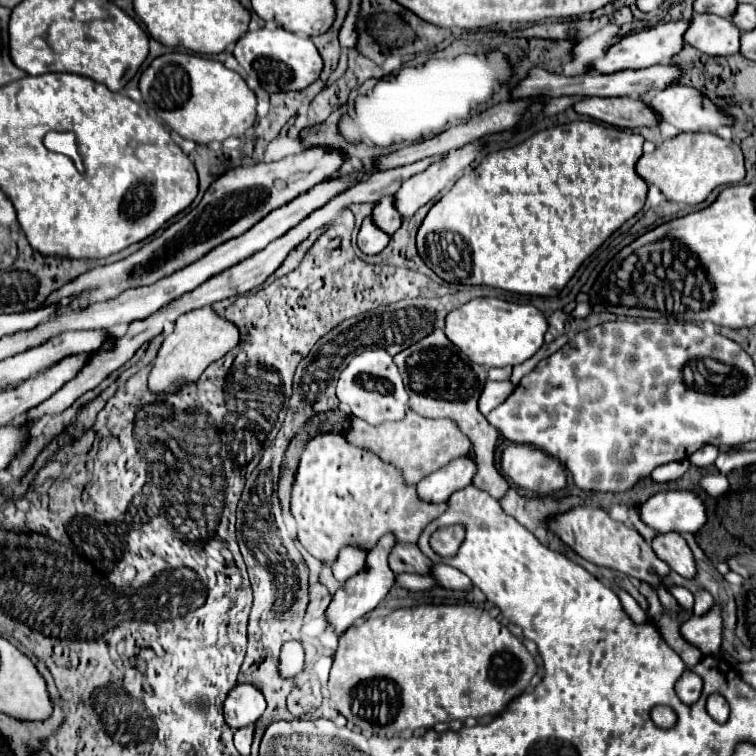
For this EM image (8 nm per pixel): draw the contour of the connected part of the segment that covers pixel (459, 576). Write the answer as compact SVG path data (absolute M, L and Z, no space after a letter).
M433 565L431 577L437 581L437 587L449 591L465 591L471 587L471 579L467 579L467 575L463 575L459 569L451 565Z

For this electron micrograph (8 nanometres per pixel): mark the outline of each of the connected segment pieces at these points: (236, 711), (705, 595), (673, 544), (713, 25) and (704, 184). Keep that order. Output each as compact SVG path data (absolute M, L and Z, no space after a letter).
M237 683L235 689L227 693L227 699L223 701L223 715L231 729L247 727L255 723L265 711L265 699L263 693L249 683Z
M699 589L697 593L695 593L695 607L693 607L693 611L695 611L695 615L703 615L703 613L707 613L711 607L713 607L713 597L711 597L711 593L707 591L707 589Z
M667 533L667 535L655 535L651 541L653 551L659 559L663 559L673 571L677 571L683 577L695 575L695 561L691 555L691 549L683 535L679 533Z
M697 13L693 15L691 27L683 37L685 43L707 55L733 55L739 53L741 31L733 25L731 19L711 13Z
M679 133L677 137L663 141L651 155L643 155L637 161L637 173L645 181L657 185L669 201L687 205L705 201L719 185L739 183L745 179L741 147L715 133Z

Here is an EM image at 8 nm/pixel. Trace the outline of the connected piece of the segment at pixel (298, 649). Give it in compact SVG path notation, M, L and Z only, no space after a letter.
M287 641L281 647L279 655L279 675L283 679L291 679L303 671L305 663L305 651L299 641Z

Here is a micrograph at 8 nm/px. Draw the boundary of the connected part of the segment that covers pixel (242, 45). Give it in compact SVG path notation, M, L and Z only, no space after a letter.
M257 29L245 33L233 49L235 59L243 67L243 71L257 79L267 91L301 91L309 87L323 69L323 59L317 51L317 47L307 39L299 37L285 29Z

